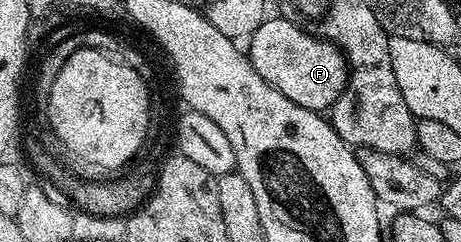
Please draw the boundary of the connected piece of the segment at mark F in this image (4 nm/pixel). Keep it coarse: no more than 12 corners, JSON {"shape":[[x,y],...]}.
{"shape":[[280,16],[248,37],[255,72],[308,110],[344,95],[342,50]]}

